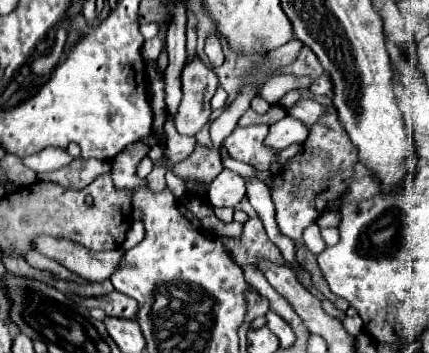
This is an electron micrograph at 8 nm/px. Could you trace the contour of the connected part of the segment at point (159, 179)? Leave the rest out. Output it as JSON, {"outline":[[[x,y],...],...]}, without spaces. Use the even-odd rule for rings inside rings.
{"outline":[[[163,161],[163,165],[155,165],[153,171],[147,175],[147,181],[149,181],[149,189],[151,191],[163,191],[163,189],[167,189],[165,171],[167,171],[167,161]]]}

